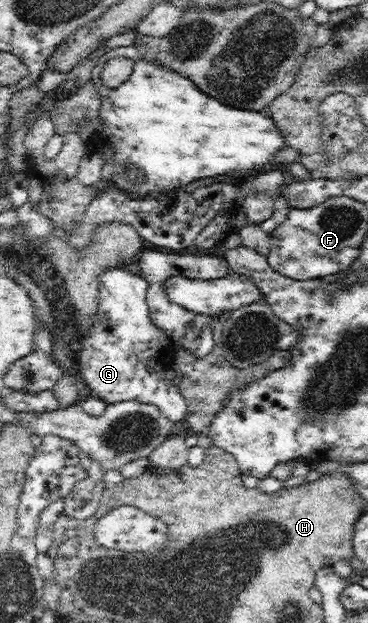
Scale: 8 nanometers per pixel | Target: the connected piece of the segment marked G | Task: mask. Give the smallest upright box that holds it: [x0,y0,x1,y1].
[74,266,186,423]

